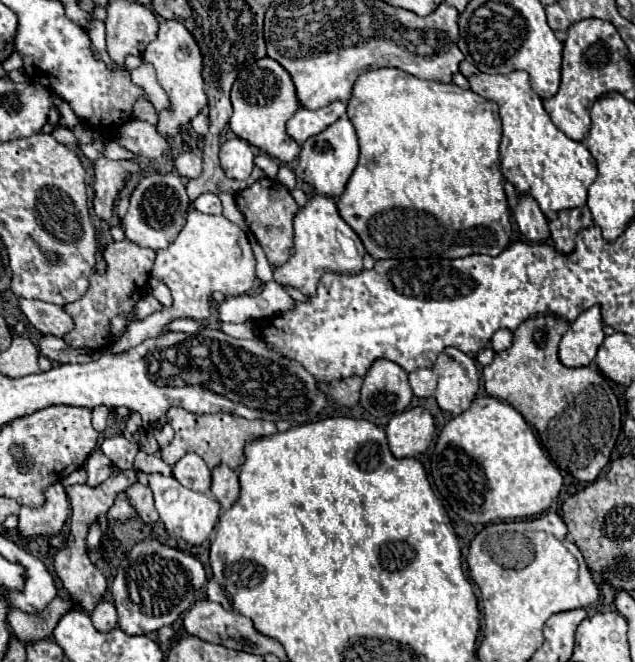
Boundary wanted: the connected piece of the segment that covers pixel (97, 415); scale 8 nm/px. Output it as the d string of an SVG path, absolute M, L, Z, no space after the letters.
M97 406L93 410L93 428L97 432L103 432L105 430L105 424L107 424L107 418L109 418L109 408L105 406Z

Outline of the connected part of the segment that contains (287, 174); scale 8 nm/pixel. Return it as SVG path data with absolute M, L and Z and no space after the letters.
M281 166L281 168L279 168L279 172L277 172L277 180L279 180L281 184L285 184L289 190L295 188L295 174L293 174L287 166Z

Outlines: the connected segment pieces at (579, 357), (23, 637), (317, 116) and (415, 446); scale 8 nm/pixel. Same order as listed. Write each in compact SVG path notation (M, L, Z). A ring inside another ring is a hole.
M593 306L581 312L579 318L565 332L559 344L559 360L569 368L587 366L595 358L599 346L603 344L603 338L605 332L603 332L601 308Z
M55 598L51 600L41 612L27 614L17 608L7 610L7 622L13 630L13 634L25 644L31 640L43 640L49 638L57 620L73 608L73 602L67 598Z
M333 102L325 108L319 108L317 112L309 112L305 108L299 108L287 122L285 130L291 140L297 144L303 144L307 138L315 136L317 132L323 132L329 124L333 124L337 118L345 114L343 102Z
M417 406L395 414L385 432L395 458L415 458L429 448L435 434L435 424L429 410Z

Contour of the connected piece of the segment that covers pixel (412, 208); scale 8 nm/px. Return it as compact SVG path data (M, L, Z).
M381 68L363 72L351 90L351 98L347 102L347 116L351 124L355 126L357 138L359 138L359 164L353 170L345 192L337 200L339 216L357 232L361 238L367 254L373 260L385 260L385 258L445 258L455 260L469 254L487 254L497 256L501 254L509 240L511 240L511 212L507 206L507 198L503 192L503 178L501 178L501 156L499 156L499 142L501 142L501 120L499 120L499 108L487 98L477 96L471 90L463 90L457 84L445 84L445 82L431 82L431 80L419 80L399 68Z

